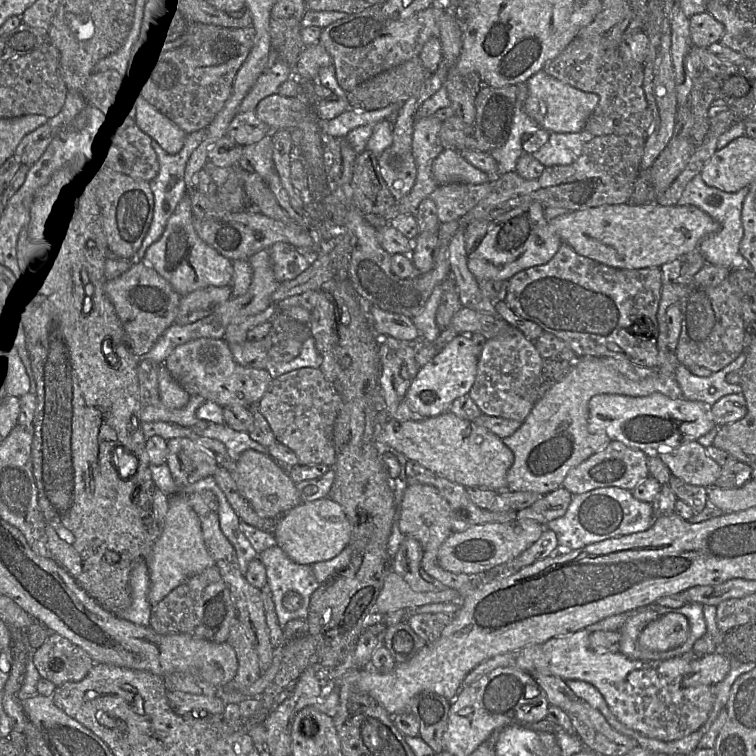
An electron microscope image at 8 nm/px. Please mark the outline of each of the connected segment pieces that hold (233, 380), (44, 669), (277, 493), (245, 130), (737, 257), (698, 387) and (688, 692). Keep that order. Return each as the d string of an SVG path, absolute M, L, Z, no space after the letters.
M199 338L177 346L165 360L172 377L190 394L211 400L222 408L257 405L273 381L268 369L248 368L238 364L224 338Z
M56 632L32 652L32 659L40 676L57 687L81 681L95 664L85 650Z
M252 449L242 452L231 475L240 493L261 517L276 518L302 503L296 484L289 474L267 454Z
M254 111L238 113L227 130L226 135L241 146L259 142L271 129L262 122Z
M697 174L686 186L677 205L693 205L711 216L719 223L720 228L717 232L705 237L699 245L706 264L723 266L734 269L752 270L750 263L742 256L739 245L743 238L744 229L742 225L742 206L745 197L749 192L749 187L744 187L737 192L729 193L717 188L706 185L700 174Z
M742 352L734 361L718 372L713 372L709 377L699 377L692 374L683 365L676 368L675 377L683 398L690 401L699 401L713 406L723 396L742 393L740 383L729 384L726 376L729 373L738 373L746 361L746 353Z
M583 629L549 641L524 647L509 653L494 656L476 666L463 679L460 689L470 685L482 676L499 667L512 667L529 673L532 676L557 676L564 681L581 680L593 685L604 697L614 716L626 727L649 738L662 741L681 739L697 731L708 719L712 711L715 696L713 686L700 685L683 687L681 681L686 673L691 671L691 663L697 657L693 653L670 658L667 660L635 660L621 652L596 652L590 647L590 632Z

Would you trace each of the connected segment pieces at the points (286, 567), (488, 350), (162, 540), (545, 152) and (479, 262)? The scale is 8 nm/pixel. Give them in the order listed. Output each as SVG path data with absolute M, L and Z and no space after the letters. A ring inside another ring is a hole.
M277 545L261 552L258 558L266 568L280 627L284 629L292 619L308 619L310 597L320 586L311 566L294 562ZM290 591L299 593L302 598L300 608L295 611L288 611L283 606L283 597Z
M511 326L510 331L487 339L477 363L477 374L468 396L482 414L523 422L542 394L541 369L543 358L522 332Z
M177 493L169 497L163 530L152 548L144 550L144 559L150 571L148 601L152 606L189 578L215 565L204 541L200 519L186 495Z
M586 129L576 133L553 132L532 156L546 168L570 165L580 157L584 146L593 137Z
M531 202L498 216L490 223L480 244L467 256L468 269L478 282L508 281L517 273L546 264L554 257L562 240L550 230L544 210L539 202Z

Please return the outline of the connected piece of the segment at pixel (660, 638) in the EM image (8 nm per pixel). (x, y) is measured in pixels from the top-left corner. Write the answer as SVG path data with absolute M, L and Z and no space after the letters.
M668 613L651 622L639 635L638 644L664 652L681 646L689 636L689 622L682 614Z

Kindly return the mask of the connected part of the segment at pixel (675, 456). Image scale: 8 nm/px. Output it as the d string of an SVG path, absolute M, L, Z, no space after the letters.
M697 441L677 448L665 449L657 454L673 476L685 483L706 488L715 487L721 467L711 459Z

